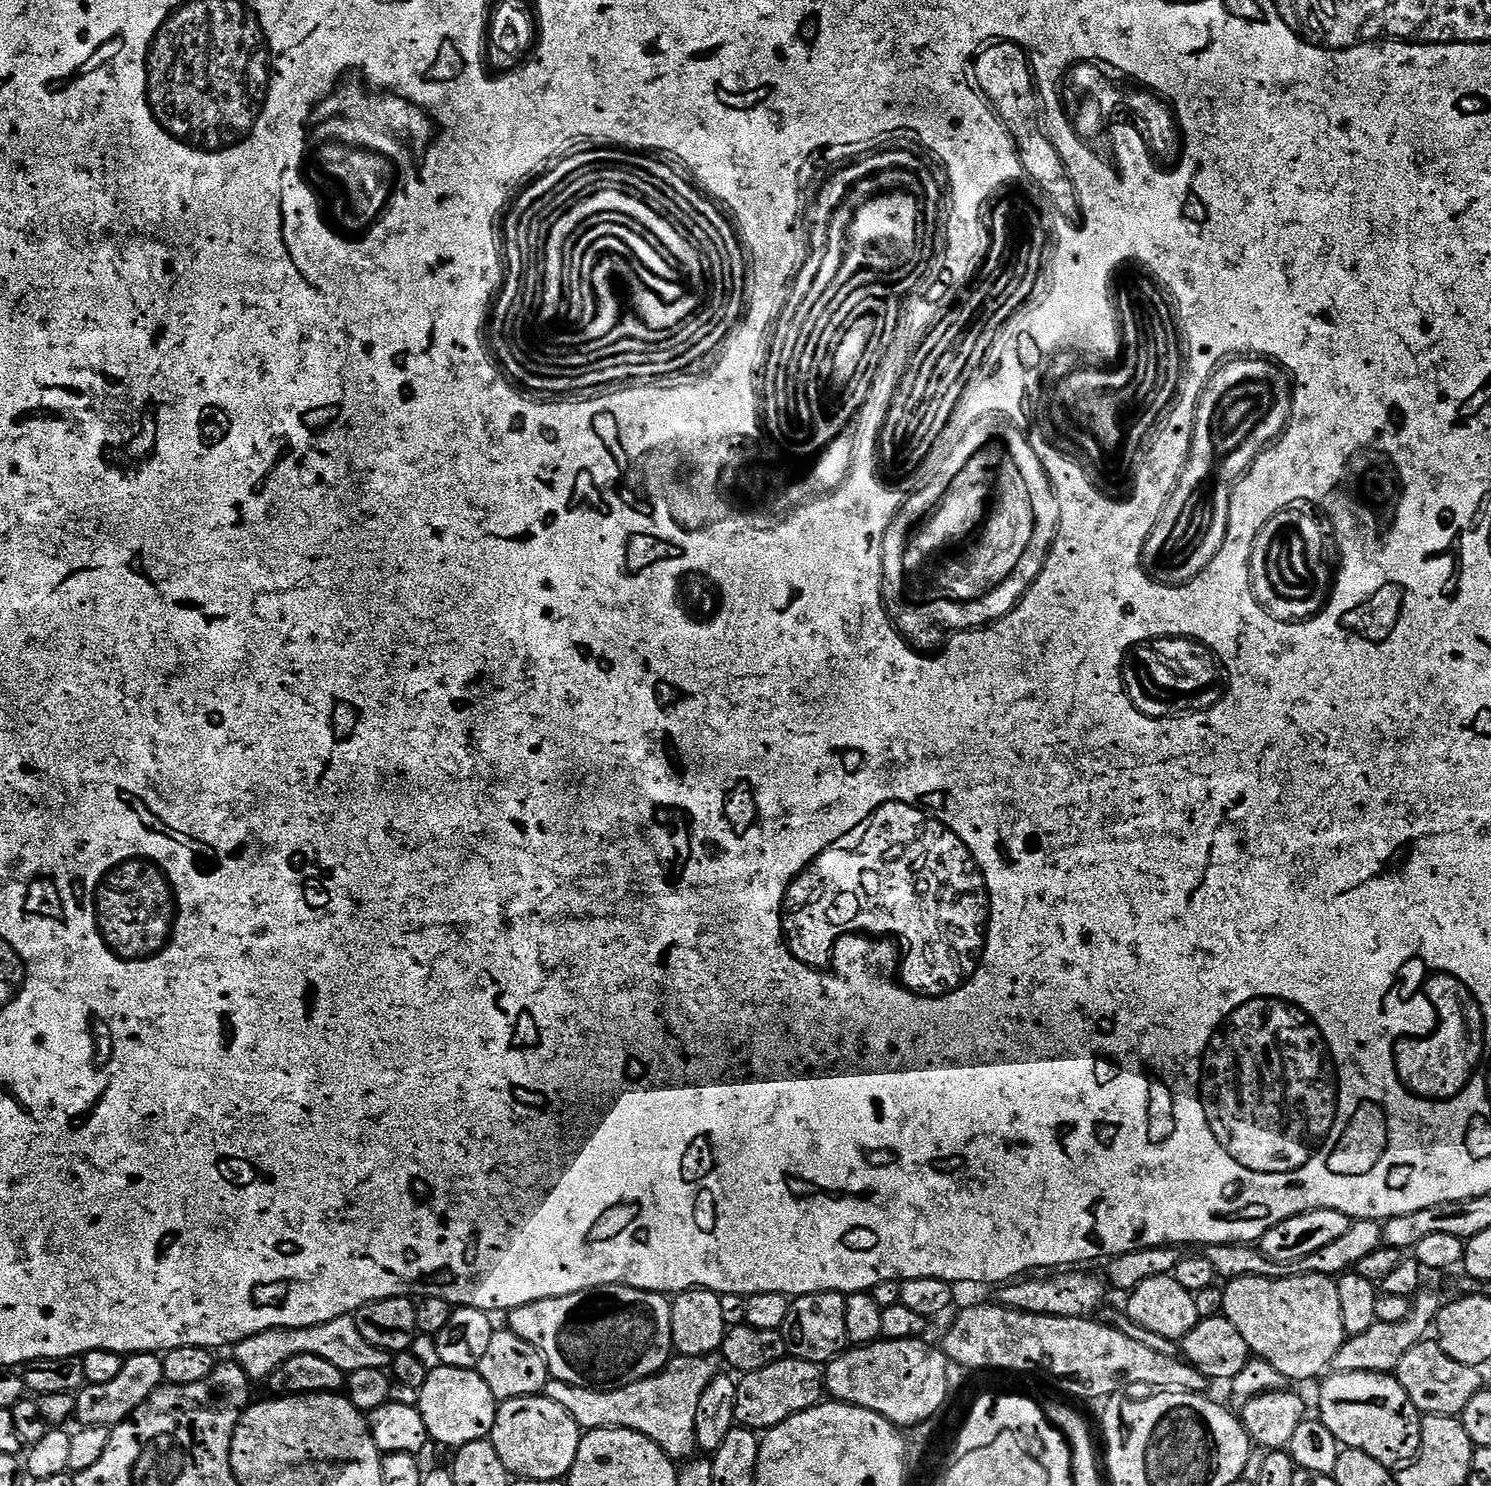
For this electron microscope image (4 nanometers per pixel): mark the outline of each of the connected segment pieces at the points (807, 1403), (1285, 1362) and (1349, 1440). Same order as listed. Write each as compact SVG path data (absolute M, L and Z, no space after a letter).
M785 1358L766 1367L745 1373L738 1381L735 1400L737 1425L755 1432L764 1432L786 1418L816 1407L824 1395L823 1369L804 1360Z
M1322 1273L1290 1276L1271 1280L1271 1275L1238 1276L1227 1281L1224 1288L1222 1315L1246 1340L1253 1357L1265 1360L1285 1378L1304 1376L1312 1364L1304 1360L1320 1344L1327 1332L1344 1332L1337 1283Z
M1333 1371L1320 1384L1320 1397L1316 1404L1320 1407L1318 1420L1330 1430L1333 1438L1344 1448L1357 1448L1370 1458L1382 1462L1389 1468L1395 1469L1395 1464L1404 1464L1416 1455L1421 1455L1421 1419L1420 1409L1410 1402L1406 1390L1398 1383L1395 1375L1387 1372L1340 1372Z

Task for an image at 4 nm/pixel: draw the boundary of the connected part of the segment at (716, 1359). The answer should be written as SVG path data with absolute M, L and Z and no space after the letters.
M673 1355L661 1372L632 1384L617 1386L613 1392L595 1392L592 1386L579 1388L561 1380L549 1379L543 1395L548 1396L581 1429L629 1428L650 1438L673 1462L684 1462L697 1455L696 1419L698 1402L702 1402L702 1390L710 1386L715 1376L721 1375L722 1360L719 1355Z

